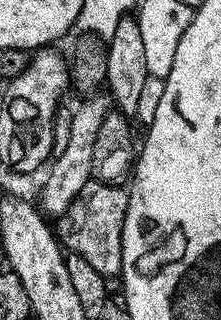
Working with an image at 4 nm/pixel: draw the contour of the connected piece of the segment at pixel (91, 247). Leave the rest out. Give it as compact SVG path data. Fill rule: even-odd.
M90 180L77 199L58 218L57 236L64 250L81 255L102 277L118 278L123 272L121 237L125 227L129 193L118 185Z

